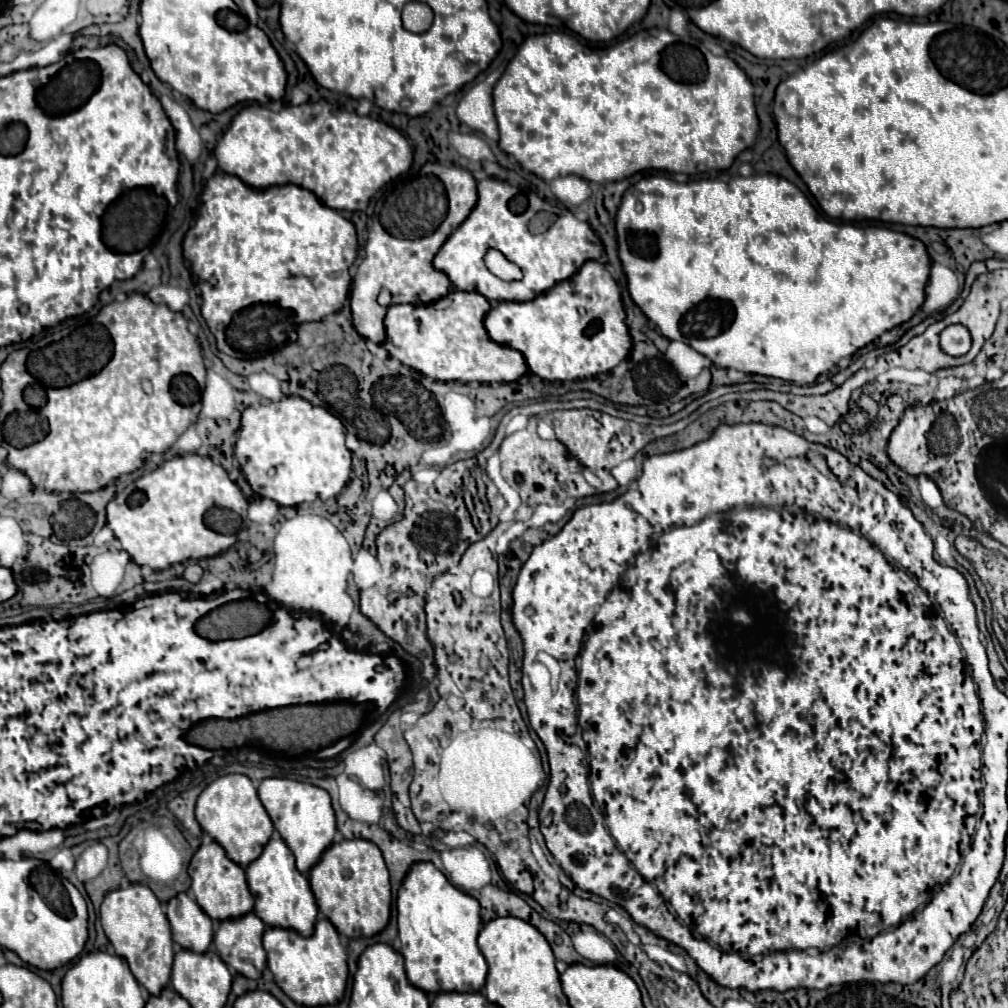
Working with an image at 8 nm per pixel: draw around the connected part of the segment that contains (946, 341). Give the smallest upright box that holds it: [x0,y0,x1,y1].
[940,325,972,357]

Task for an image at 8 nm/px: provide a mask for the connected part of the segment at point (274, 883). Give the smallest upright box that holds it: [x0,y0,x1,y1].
[246,833,318,935]

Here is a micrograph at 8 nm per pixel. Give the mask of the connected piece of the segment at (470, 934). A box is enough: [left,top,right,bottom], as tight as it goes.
[396,861,486,993]

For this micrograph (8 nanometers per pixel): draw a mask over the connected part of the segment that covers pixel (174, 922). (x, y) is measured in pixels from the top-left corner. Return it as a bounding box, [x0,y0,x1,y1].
[166,893,214,953]

